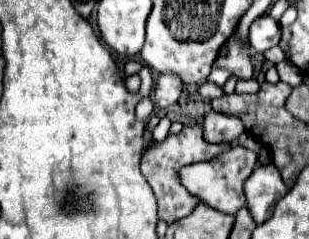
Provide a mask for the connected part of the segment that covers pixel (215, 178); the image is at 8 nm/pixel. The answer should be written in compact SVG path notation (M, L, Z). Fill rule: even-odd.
M239 144L231 146L227 152L219 154L219 158L199 162L199 164L189 164L179 170L179 180L187 188L187 192L207 206L225 212L225 214L235 214L239 208L245 206L245 194L243 194L243 182L249 178L257 164L257 154L249 148L243 148Z

